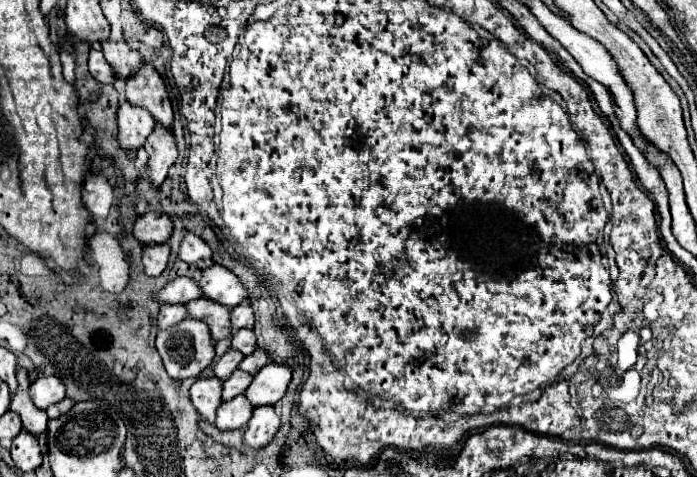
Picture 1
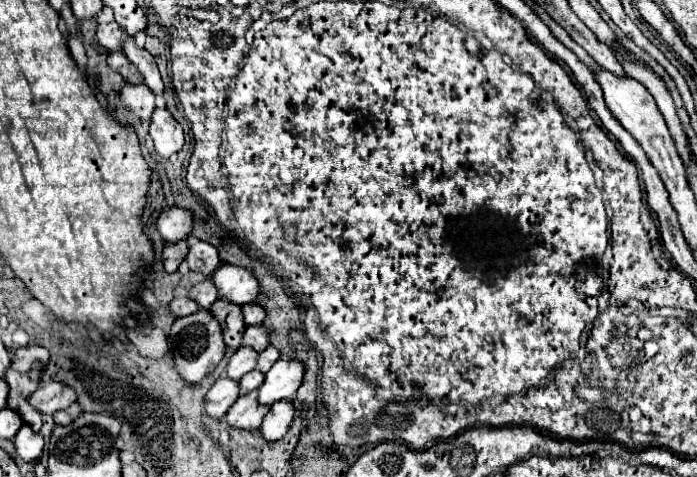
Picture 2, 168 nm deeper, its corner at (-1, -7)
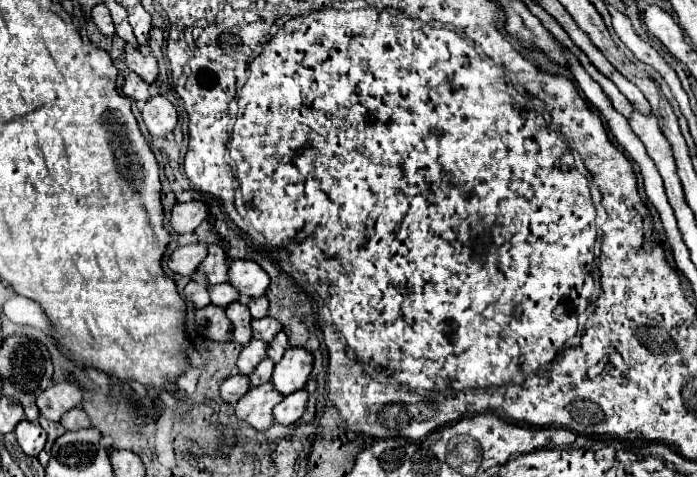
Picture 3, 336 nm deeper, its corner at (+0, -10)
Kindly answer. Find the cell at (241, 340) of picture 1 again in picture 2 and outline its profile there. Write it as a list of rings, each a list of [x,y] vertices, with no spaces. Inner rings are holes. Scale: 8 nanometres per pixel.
[[[262,325],[246,327],[244,337],[242,337],[242,345],[252,347],[256,353],[264,351],[264,349],[268,347],[268,333],[266,333],[266,327],[262,327]]]

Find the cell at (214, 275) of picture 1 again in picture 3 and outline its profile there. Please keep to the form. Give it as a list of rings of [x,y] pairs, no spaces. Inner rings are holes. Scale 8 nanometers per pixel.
[[[233,260],[229,266],[229,284],[235,286],[241,296],[263,296],[269,282],[269,274],[253,260]]]

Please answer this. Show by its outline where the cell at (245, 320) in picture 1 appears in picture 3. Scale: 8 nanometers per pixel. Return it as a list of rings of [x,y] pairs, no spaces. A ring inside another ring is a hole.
[[[267,296],[249,298],[249,300],[247,300],[247,306],[249,306],[249,310],[251,310],[251,316],[253,316],[253,318],[263,318],[263,316],[267,316],[269,300],[267,300]]]

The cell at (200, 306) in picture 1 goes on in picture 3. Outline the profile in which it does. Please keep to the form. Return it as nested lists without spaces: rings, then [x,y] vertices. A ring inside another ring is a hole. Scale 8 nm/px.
[[[231,302],[231,306],[225,308],[229,320],[233,322],[233,336],[235,336],[235,342],[239,344],[247,344],[251,340],[251,312],[247,310],[247,304],[243,302]]]

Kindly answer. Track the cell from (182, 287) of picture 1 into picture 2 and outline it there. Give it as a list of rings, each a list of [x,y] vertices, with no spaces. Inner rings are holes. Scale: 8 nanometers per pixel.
[[[202,281],[198,285],[194,285],[192,289],[188,289],[186,293],[190,299],[196,299],[196,303],[202,307],[202,309],[208,309],[216,299],[218,299],[218,293],[216,293],[216,287],[212,285],[212,281]]]

